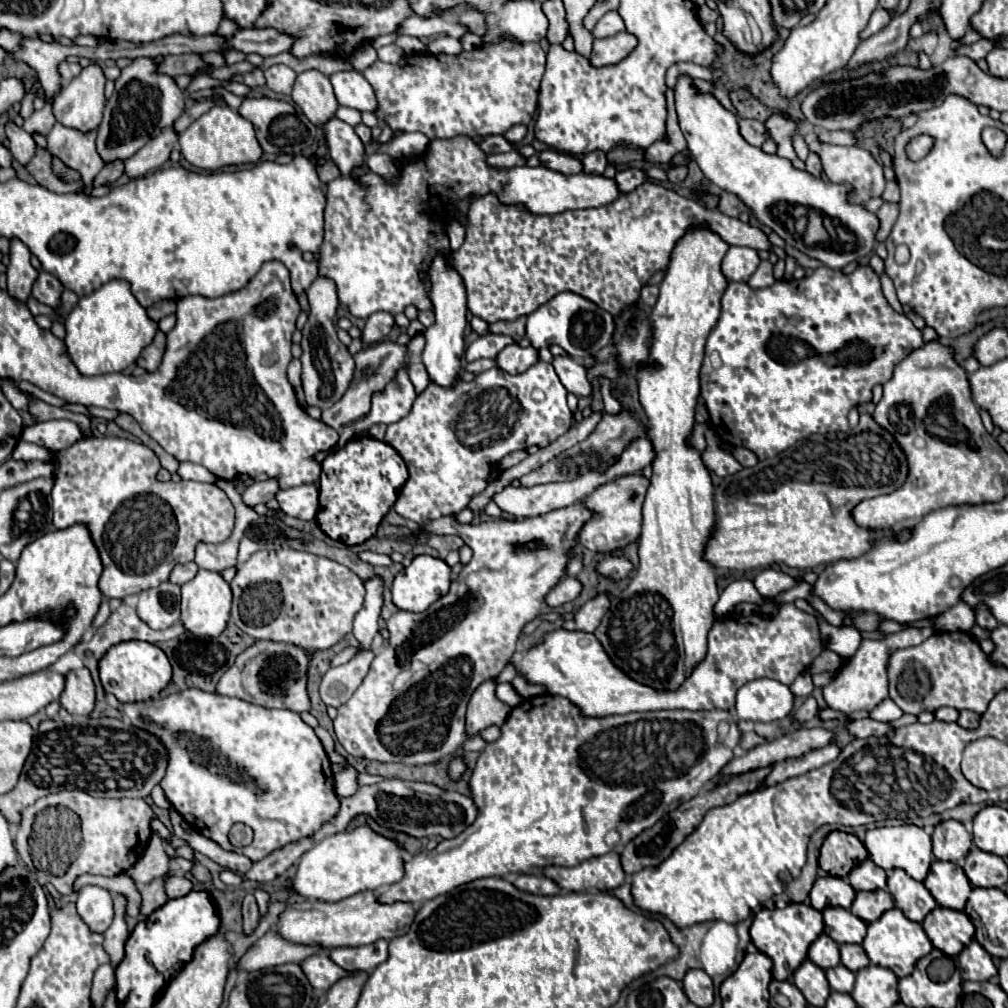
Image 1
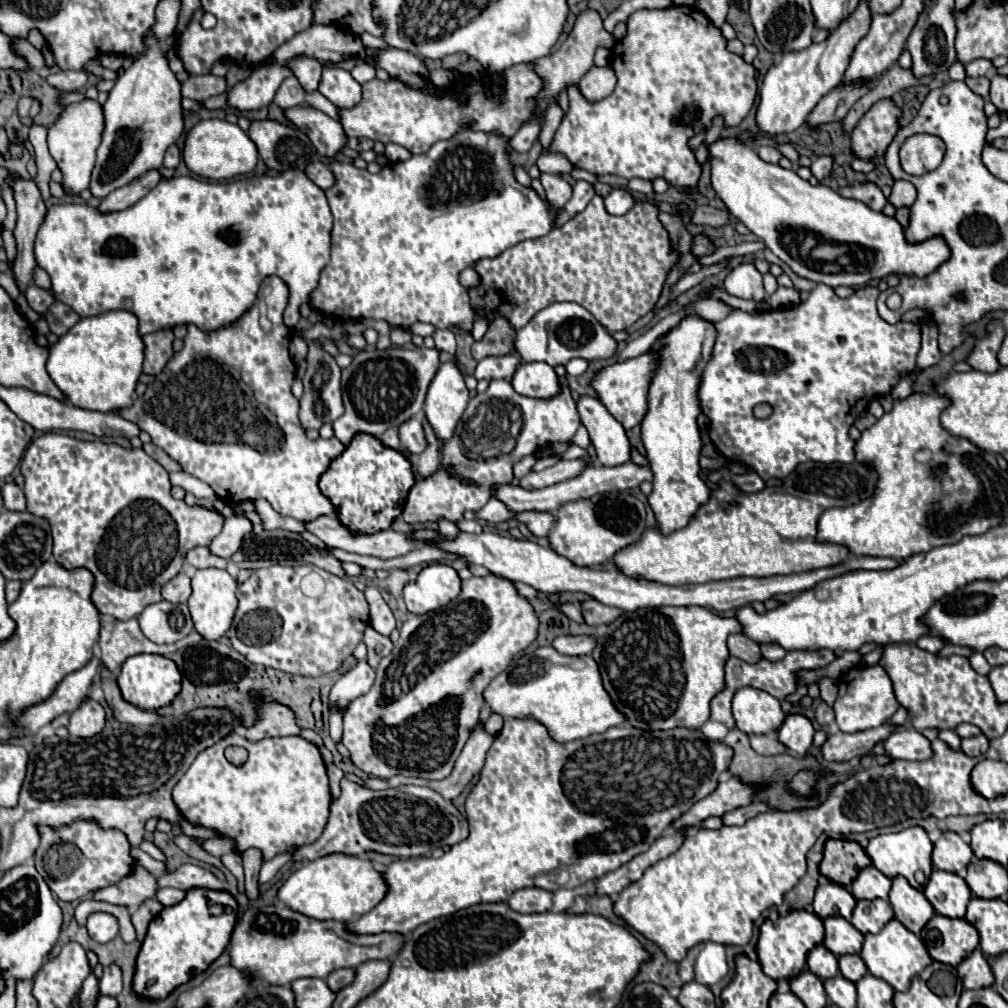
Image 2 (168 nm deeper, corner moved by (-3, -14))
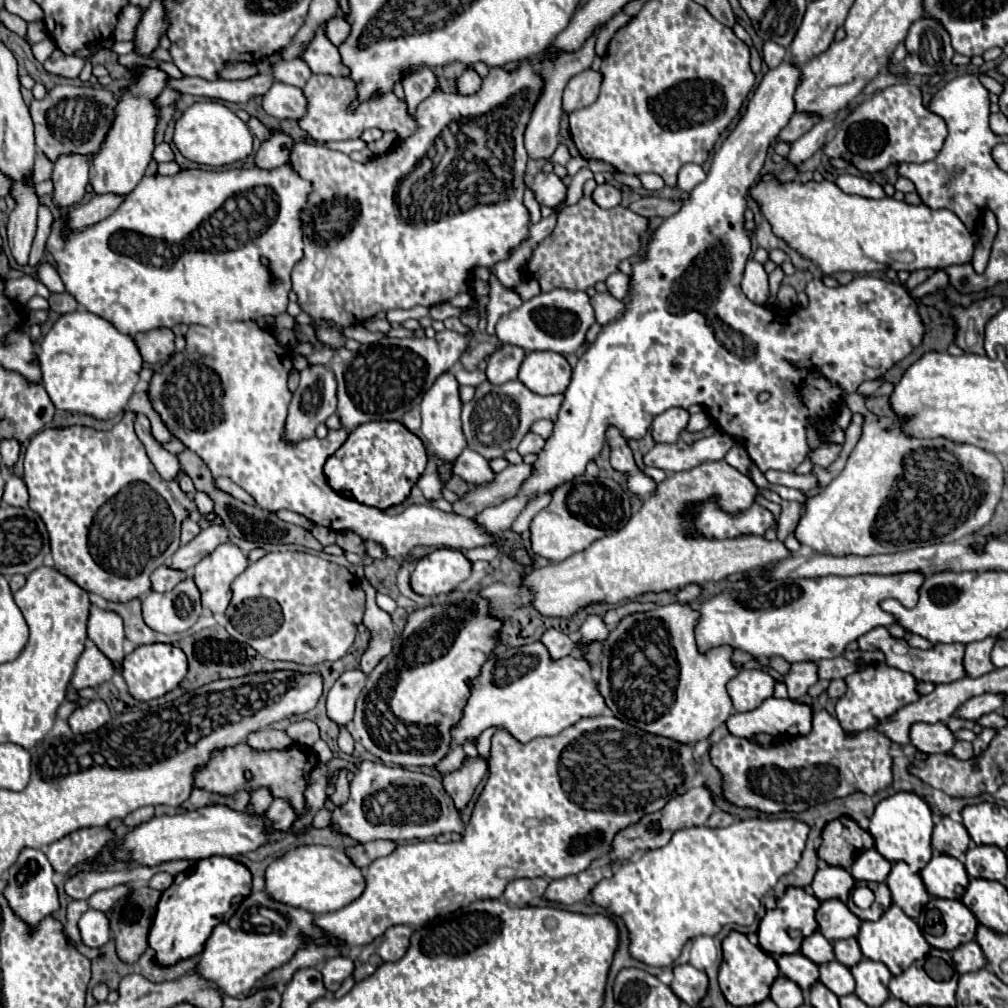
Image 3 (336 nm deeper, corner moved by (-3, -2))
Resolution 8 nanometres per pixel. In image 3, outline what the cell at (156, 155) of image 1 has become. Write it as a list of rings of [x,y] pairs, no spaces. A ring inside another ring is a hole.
[[[106,193],[106,195],[92,195],[90,201],[86,203],[80,203],[78,207],[70,207],[70,215],[68,215],[68,227],[64,229],[70,231],[70,229],[84,229],[88,225],[94,225],[102,219],[106,219],[108,215],[112,215],[120,203],[124,201],[126,195],[112,195],[112,193]]]

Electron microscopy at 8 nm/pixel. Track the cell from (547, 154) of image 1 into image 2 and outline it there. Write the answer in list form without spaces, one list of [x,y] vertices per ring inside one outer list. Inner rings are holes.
[[[542,173],[540,177],[542,181],[542,187],[546,191],[546,201],[550,205],[550,209],[560,209],[564,207],[564,203],[570,199],[572,195],[572,187],[560,177],[560,175],[548,175],[548,173]]]

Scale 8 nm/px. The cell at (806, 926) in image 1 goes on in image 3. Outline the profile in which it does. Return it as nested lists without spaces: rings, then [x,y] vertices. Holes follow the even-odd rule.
[[[798,887],[786,889],[784,897],[778,899],[776,909],[766,911],[766,915],[760,921],[760,929],[758,929],[760,947],[772,957],[798,953],[804,937],[810,937],[818,929],[818,923],[814,919],[814,913],[818,907],[820,907],[820,901],[814,895],[808,895],[804,889],[798,889]]]

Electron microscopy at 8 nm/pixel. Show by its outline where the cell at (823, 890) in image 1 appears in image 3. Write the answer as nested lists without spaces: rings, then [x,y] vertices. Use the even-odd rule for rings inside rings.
[[[834,865],[818,869],[812,881],[812,891],[818,901],[828,901],[828,899],[846,901],[852,889],[854,889],[852,875],[846,869]]]

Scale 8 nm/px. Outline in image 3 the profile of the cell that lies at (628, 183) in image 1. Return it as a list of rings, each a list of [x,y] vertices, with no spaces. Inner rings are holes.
[[[604,183],[604,185],[598,185],[592,193],[592,199],[602,207],[602,209],[610,209],[610,207],[616,207],[620,205],[622,201],[622,193],[610,185],[610,183]]]

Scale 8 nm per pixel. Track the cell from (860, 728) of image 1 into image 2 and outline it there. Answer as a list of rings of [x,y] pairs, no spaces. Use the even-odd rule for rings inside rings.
[[[908,729],[902,733],[892,733],[886,743],[884,749],[888,751],[890,757],[894,759],[910,759],[910,761],[924,761],[932,757],[932,747],[930,741],[916,729]]]

